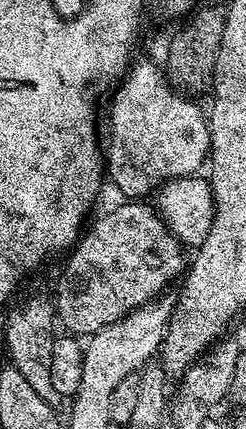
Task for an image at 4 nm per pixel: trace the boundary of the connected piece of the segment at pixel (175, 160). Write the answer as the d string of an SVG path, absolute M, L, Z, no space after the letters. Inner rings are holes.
M136 59L134 63L130 65L129 71L126 73L125 79L118 85L119 89L115 92L115 97L111 100L111 109L107 112L107 136L105 132L105 172L115 184L120 184L127 192L132 192L132 197L143 198L147 191L151 187L154 189L156 186L162 185L164 182L169 180L176 180L182 176L193 176L200 171L199 167L206 165L209 160L209 153L211 151L211 125L208 117L194 104L194 99L188 98L184 93L171 87L171 81L167 79L164 69L159 68L151 60L139 60Z

